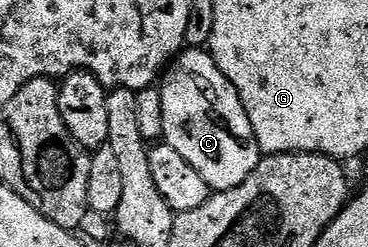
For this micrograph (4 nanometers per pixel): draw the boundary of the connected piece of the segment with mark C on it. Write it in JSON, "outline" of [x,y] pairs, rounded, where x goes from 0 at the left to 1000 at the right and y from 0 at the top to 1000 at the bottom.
{"outline":[[[514,190],[492,211],[457,263],[429,352],[440,381],[440,486],[446,567],[454,583],[473,591],[473,607],[484,607],[484,623],[495,623],[495,640],[505,640],[505,656],[516,656],[516,672],[527,672],[527,688],[549,704],[579,781],[611,777],[668,737],[668,721],[679,721],[679,704],[709,656],[707,579],[690,543],[690,510],[679,510],[679,478],[652,405],[647,364],[590,267],[573,206]]]}

